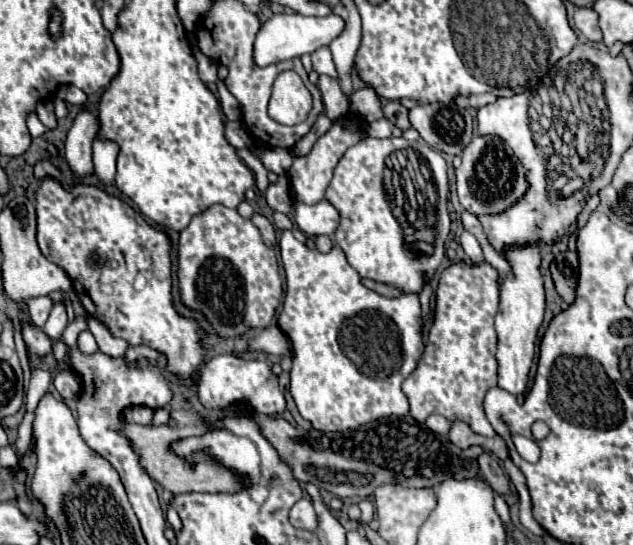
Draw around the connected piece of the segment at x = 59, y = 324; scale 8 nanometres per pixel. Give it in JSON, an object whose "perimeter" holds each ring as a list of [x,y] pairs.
{"perimeter":[[[65,297],[63,301],[55,303],[53,309],[51,309],[51,313],[49,313],[49,319],[47,319],[43,331],[45,331],[51,339],[59,339],[59,337],[63,335],[67,323],[69,323],[69,319],[67,319],[67,305],[69,305],[69,299]]]}

